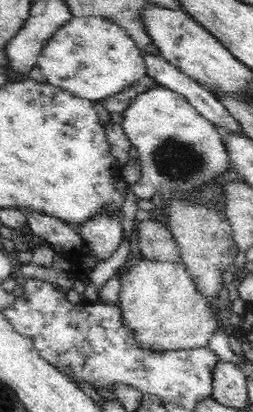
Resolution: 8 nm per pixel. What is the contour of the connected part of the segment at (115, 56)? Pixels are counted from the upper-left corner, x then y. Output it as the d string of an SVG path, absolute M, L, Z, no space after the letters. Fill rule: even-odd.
M100 16L73 17L47 40L37 66L47 84L99 102L133 87L147 75L140 47L120 26Z

